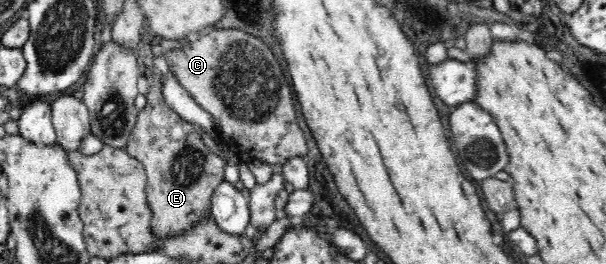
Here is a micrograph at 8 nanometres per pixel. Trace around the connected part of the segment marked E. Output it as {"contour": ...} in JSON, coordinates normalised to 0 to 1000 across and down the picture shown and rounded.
{"contour":[[[257,277],[254,284],[256,314],[239,360],[243,394],[226,432],[206,572],[236,629],[241,655],[241,758],[252,811],[248,830],[248,871],[252,875],[257,913],[274,913],[281,902],[300,898],[304,879],[317,871],[320,856],[347,826],[348,742],[360,701],[370,689],[371,621],[360,587],[347,576],[343,557],[330,534],[330,511],[318,489],[320,470],[300,455],[271,390],[262,322],[266,284],[257,284]]]}

